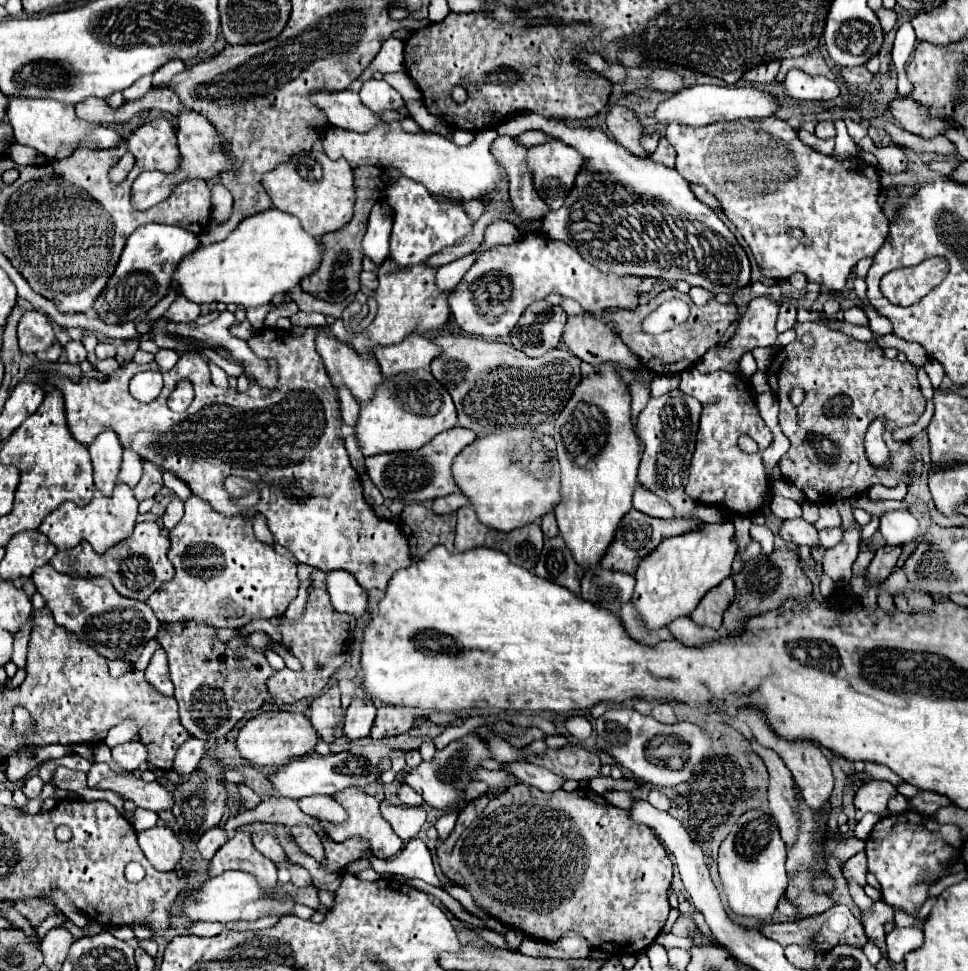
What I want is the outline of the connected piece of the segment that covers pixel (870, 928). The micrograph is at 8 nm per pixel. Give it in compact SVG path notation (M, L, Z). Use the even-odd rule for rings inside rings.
M876 901L872 911L862 915L862 925L864 925L868 939L872 939L882 951L886 951L886 947L884 947L884 925L890 923L892 917L894 917L894 909L890 909L884 901Z

